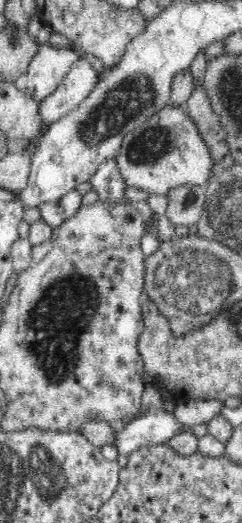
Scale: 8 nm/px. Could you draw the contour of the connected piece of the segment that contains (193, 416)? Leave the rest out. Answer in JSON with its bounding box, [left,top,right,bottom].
[174,399,224,426]

